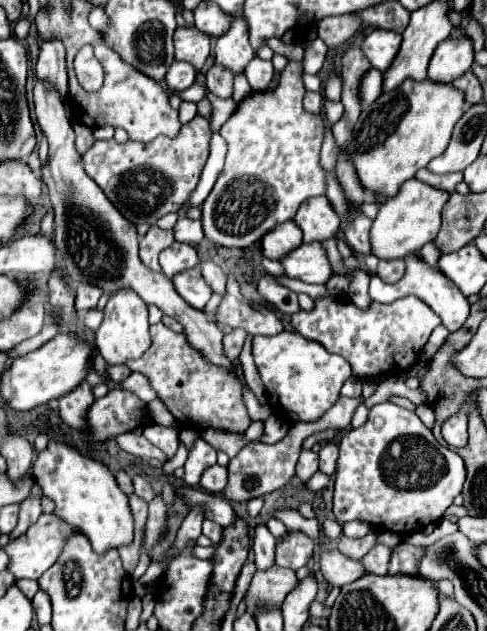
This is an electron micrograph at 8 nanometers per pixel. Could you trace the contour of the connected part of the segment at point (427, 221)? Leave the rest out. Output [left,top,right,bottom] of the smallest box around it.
[371,178,449,258]

